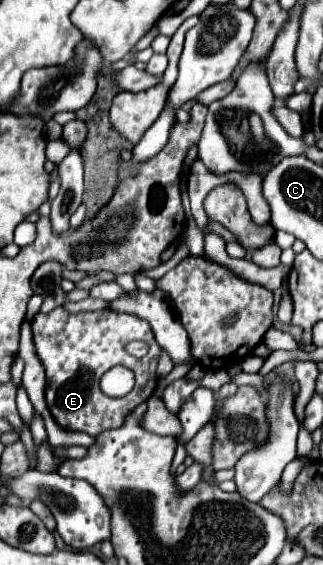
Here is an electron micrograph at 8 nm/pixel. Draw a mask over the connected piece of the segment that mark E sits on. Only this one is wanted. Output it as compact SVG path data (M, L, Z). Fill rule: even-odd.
M56 307L52 313L38 313L32 319L32 333L36 355L46 369L46 403L62 429L84 431L96 437L106 429L120 427L124 417L136 405L148 401L158 385L156 365L162 349L154 341L154 335L150 335L148 323L136 315L114 313L110 309L72 315ZM130 341L148 343L148 353L142 359L132 357L124 349ZM116 365L124 365L136 375L134 389L122 399L108 397L100 391L100 377Z

